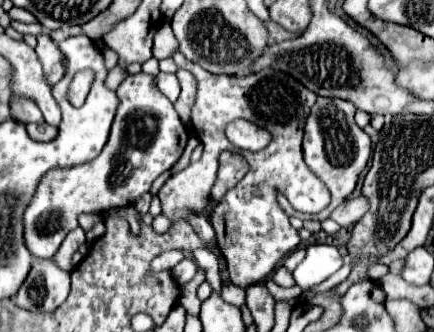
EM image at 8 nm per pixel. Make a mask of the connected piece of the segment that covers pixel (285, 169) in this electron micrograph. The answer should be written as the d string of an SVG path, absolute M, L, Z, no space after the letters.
M175 52L173 60L177 68L189 70L197 80L197 98L191 108L191 126L204 149L199 162L193 162L185 170L173 174L157 194L163 214L171 222L185 220L187 214L197 212L207 204L221 150L235 150L235 146L225 136L229 122L243 118L263 126L271 134L269 146L265 146L261 152L243 152L243 158L249 162L249 172L235 188L225 192L209 218L217 234L219 250L227 262L231 282L235 286L247 288L265 280L281 264L281 260L301 244L299 232L289 224L289 216L285 216L277 204L275 192L285 192L285 198L299 212L321 212L329 204L327 186L307 168L301 152L305 118L309 116L317 96L293 76L273 68L263 68L257 74L235 78L211 74L199 64L183 58L181 52Z

